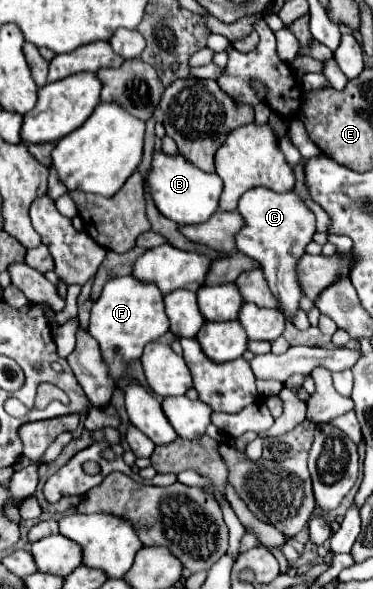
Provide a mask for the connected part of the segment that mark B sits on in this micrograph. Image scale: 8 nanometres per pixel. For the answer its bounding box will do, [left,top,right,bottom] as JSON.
[151,151,221,225]

